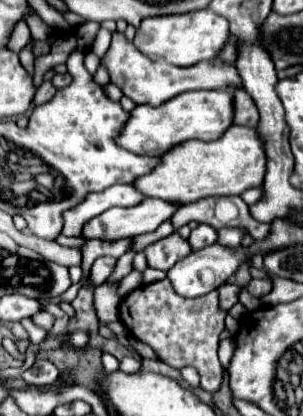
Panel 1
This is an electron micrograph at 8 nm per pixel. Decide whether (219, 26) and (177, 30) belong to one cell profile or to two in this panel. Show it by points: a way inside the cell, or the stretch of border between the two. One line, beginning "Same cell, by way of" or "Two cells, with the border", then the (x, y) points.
Same cell, by way of (197, 29)

